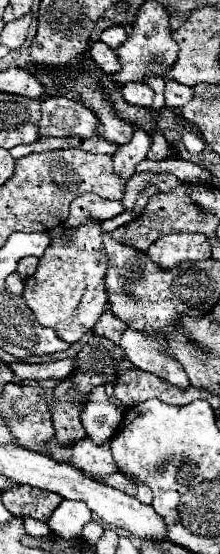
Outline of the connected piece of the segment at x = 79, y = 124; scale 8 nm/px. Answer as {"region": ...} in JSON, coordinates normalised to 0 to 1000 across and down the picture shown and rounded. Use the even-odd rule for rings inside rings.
{"region":[[[191,175],[191,215],[173,222],[200,247],[427,247],[445,244],[455,215],[427,200],[300,175]]]}

